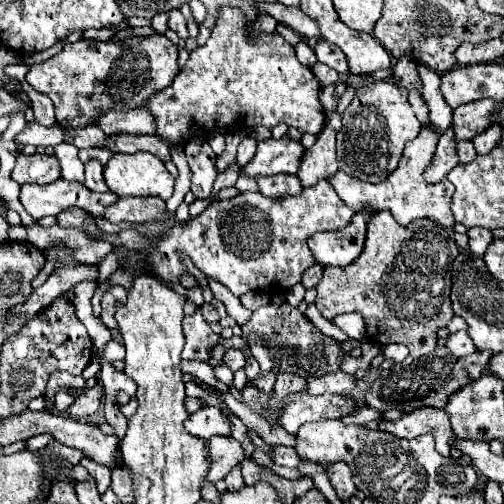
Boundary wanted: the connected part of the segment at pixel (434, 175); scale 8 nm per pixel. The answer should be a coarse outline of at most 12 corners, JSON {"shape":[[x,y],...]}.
{"shape":[[452,129],[438,141],[426,181],[436,183],[456,167],[456,141]]}

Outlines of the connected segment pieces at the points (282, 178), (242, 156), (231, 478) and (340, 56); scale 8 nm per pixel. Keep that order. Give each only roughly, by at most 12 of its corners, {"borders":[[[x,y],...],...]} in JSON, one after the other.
{"borders":[[[296,175],[258,179],[260,193],[270,199],[300,195]],[[244,137],[238,147],[238,165],[244,165],[254,157],[254,137]],[[240,465],[224,477],[228,491],[240,491],[244,479]],[[326,43],[316,45],[320,63],[348,73],[348,61],[340,47]]]}

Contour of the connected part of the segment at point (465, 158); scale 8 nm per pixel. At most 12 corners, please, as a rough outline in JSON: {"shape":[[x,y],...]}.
{"shape":[[472,141],[458,143],[458,157],[470,163],[476,157]]}

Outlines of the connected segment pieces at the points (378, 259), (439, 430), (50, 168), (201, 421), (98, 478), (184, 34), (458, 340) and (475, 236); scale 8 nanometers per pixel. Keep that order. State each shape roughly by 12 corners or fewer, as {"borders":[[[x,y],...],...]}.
{"borders":[[[374,213],[316,307],[418,359],[454,317],[454,231]],[[420,407],[378,429],[400,439],[430,433],[438,453],[450,455],[454,439],[448,413]],[[16,155],[16,183],[46,185],[60,177],[52,155]],[[218,407],[198,409],[186,431],[210,439],[230,437],[230,419]],[[82,459],[86,471],[94,477],[100,495],[110,487],[110,467],[92,459]],[[174,9],[168,27],[180,37],[188,39],[184,15]],[[466,331],[450,335],[446,347],[456,357],[476,351]],[[474,227],[468,231],[470,251],[484,255],[492,243],[492,231]]]}

